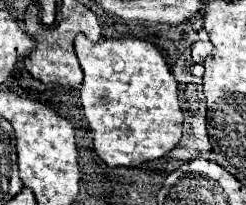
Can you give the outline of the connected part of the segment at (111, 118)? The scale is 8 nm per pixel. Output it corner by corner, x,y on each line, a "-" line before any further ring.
85,35
74,40
74,49
83,67
85,79
81,85
81,105
93,131
95,153
109,167
137,167
145,161
159,159
169,153
183,135
183,111
177,97
177,81
171,75
161,51
143,39
119,37
105,43
91,43

